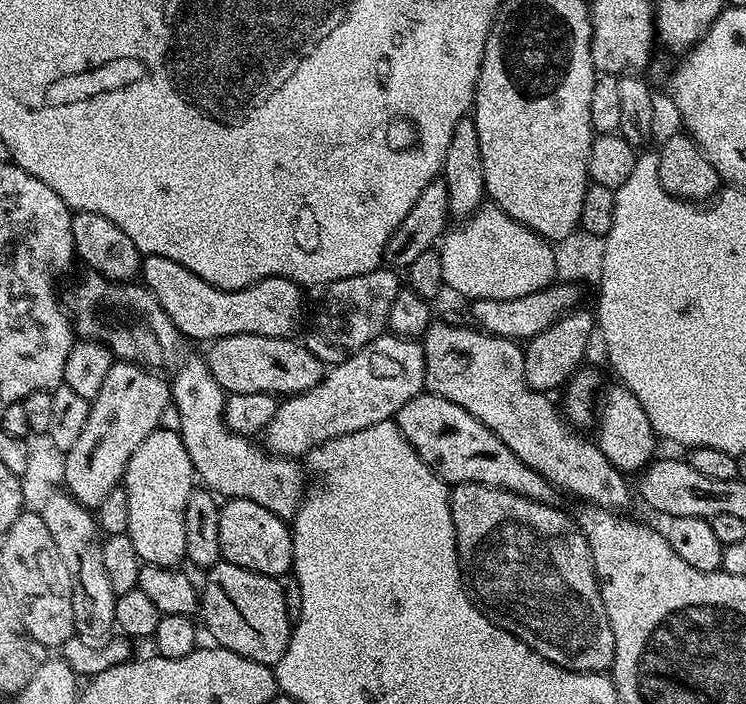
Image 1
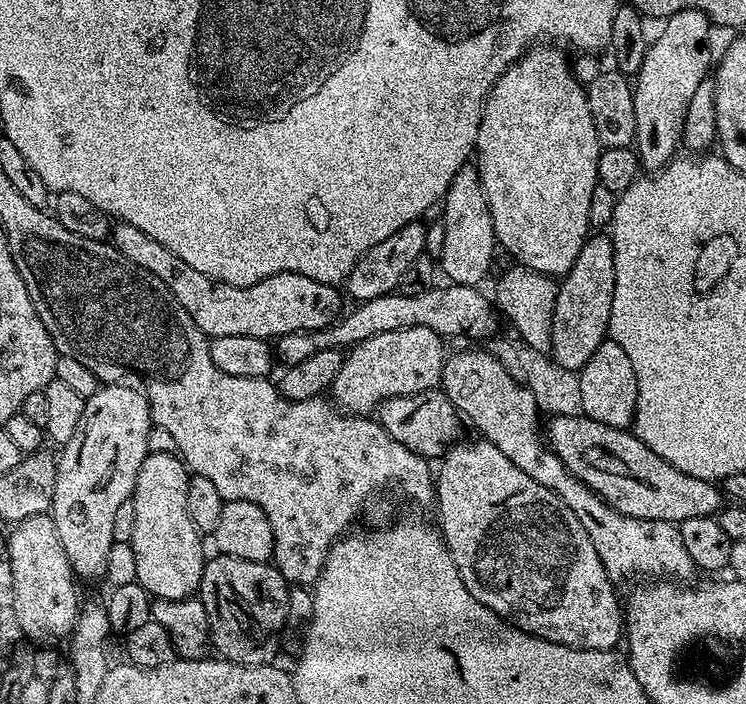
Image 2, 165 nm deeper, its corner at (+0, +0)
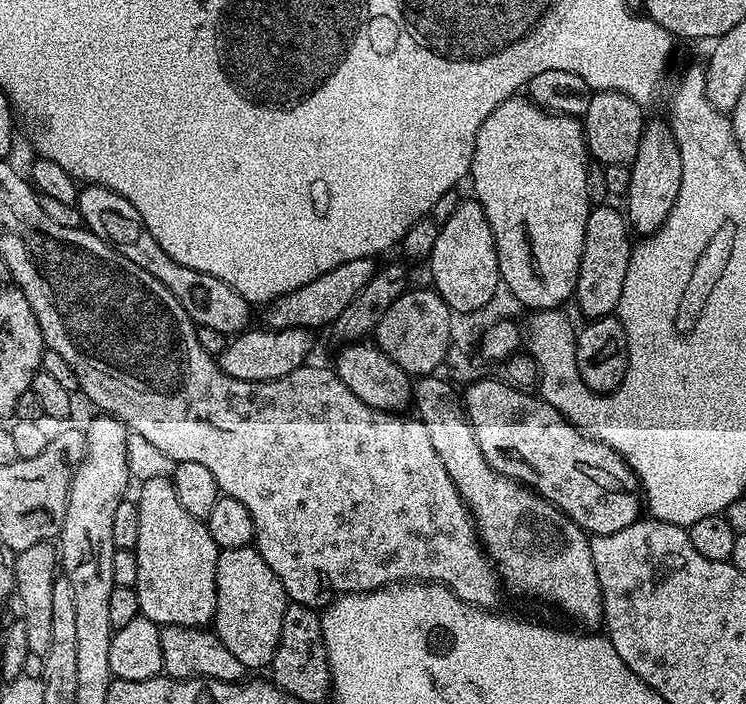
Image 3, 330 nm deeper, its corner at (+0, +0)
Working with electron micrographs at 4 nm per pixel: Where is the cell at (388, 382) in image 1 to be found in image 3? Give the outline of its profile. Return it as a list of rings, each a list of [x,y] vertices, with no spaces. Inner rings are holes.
[[[409,287],[382,314],[374,333],[374,343],[382,349],[409,377],[433,375],[443,365],[444,355],[450,346],[450,320],[453,311],[431,287]]]

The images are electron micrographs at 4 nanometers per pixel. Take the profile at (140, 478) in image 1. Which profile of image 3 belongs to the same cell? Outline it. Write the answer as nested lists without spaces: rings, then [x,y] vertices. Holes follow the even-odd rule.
[[[169,477],[150,478],[139,485],[140,496],[135,497],[138,506],[138,542],[134,549],[137,558],[137,580],[140,615],[158,625],[204,628],[213,623],[216,614],[216,563],[221,549],[216,547],[207,523],[190,514],[178,502]]]

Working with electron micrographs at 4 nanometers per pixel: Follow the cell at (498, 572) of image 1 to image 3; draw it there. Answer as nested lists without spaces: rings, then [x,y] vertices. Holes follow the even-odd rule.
[[[440,374],[419,377],[414,384],[415,408],[415,415],[424,421],[426,430],[430,430],[430,442],[438,453],[438,458],[442,458],[442,466],[446,466],[450,482],[454,482],[458,494],[468,505],[468,511],[476,524],[476,534],[503,587],[507,591],[509,588],[516,596],[533,596],[536,600],[545,600],[546,603],[561,608],[570,619],[585,624],[588,627],[585,629],[595,629],[592,627],[599,625],[604,619],[604,603],[598,574],[594,570],[594,558],[590,554],[592,541],[589,533],[583,532],[551,500],[544,500],[532,489],[498,474],[486,462],[486,458],[482,458],[482,450],[478,450],[478,438],[474,438],[474,430],[468,425],[468,417],[461,411],[461,393],[451,380]]]

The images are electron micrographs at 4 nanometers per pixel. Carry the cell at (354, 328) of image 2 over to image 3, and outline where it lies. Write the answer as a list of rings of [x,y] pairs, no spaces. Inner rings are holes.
[[[251,327],[229,339],[217,356],[217,364],[224,373],[239,381],[266,381],[284,377],[307,363],[313,336],[307,329],[286,327],[269,329]]]

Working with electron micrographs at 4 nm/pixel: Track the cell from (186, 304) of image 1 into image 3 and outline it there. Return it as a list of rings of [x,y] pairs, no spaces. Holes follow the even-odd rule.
[[[89,184],[79,189],[78,207],[83,227],[102,238],[102,242],[122,254],[122,258],[130,258],[134,266],[142,266],[142,270],[154,274],[154,278],[158,278],[158,282],[162,282],[162,286],[166,286],[166,290],[178,298],[182,310],[186,310],[193,324],[210,326],[210,330],[218,330],[221,334],[237,334],[249,327],[248,301],[242,299],[230,286],[226,286],[226,282],[210,274],[202,274],[202,270],[190,270],[190,266],[182,266],[182,262],[174,262],[174,258],[170,258],[170,254],[158,246],[158,238],[146,230],[142,214],[138,214],[138,210],[134,210],[134,206],[130,206],[122,194],[101,184]]]

